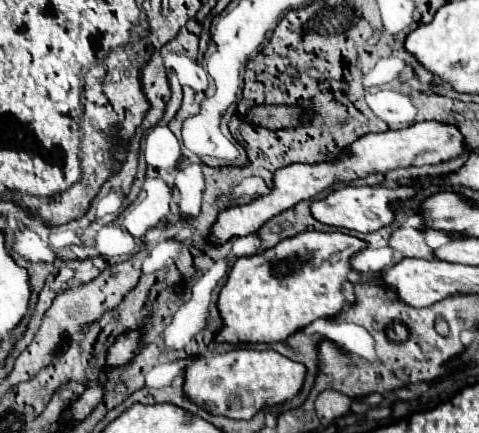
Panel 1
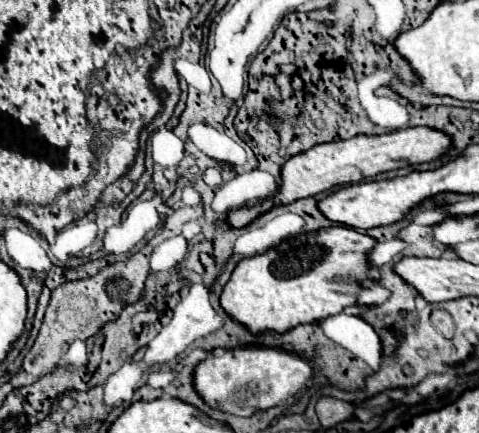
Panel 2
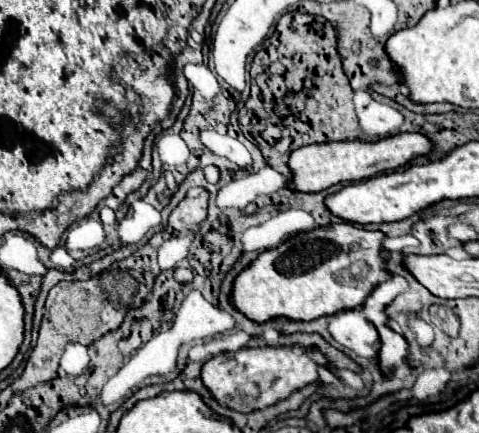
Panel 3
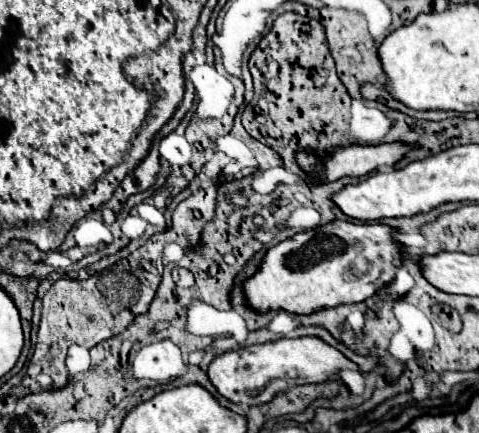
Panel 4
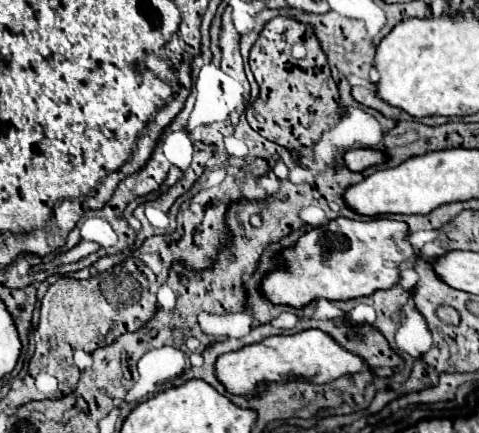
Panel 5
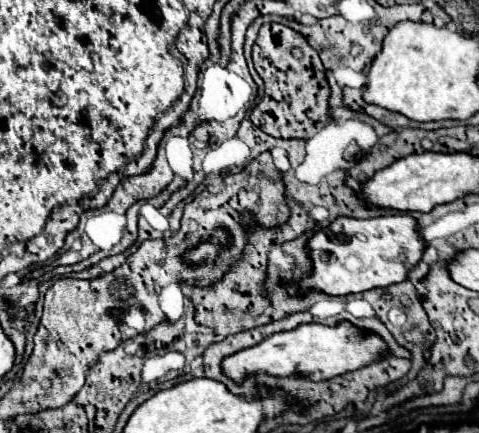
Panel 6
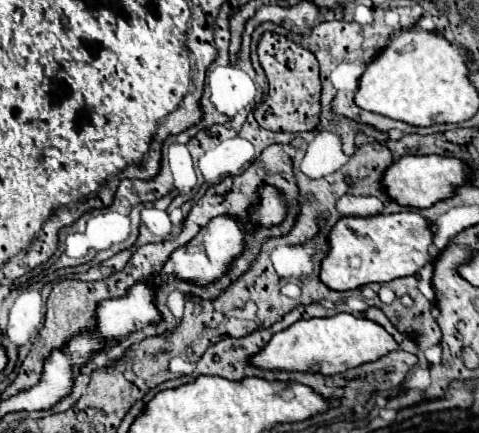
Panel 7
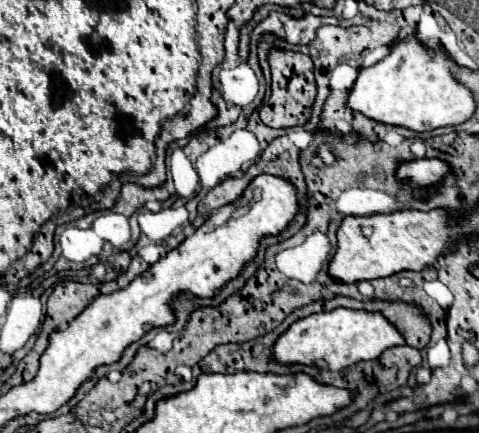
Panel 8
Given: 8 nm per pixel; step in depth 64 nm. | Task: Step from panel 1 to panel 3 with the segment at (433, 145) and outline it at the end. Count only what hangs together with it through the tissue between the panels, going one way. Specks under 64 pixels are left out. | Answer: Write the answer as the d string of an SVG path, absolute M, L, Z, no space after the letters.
M402 132L396 136L380 138L376 142L344 140L344 142L324 142L324 144L302 146L290 154L288 188L294 192L306 192L306 194L320 192L340 182L358 182L382 172L398 170L400 166L414 160L416 156L428 156L428 152L432 152L432 144L428 144L428 136L420 136L420 132Z

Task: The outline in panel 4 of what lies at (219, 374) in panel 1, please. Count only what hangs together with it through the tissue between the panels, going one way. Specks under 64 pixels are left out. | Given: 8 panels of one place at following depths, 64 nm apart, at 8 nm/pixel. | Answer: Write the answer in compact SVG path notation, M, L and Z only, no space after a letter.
M282 338L278 342L256 344L238 348L232 352L218 354L208 366L208 378L218 390L232 404L246 404L246 406L260 406L272 400L276 392L284 392L290 384L316 384L338 378L338 370L356 370L356 364L344 358L338 350L324 344L320 338Z

